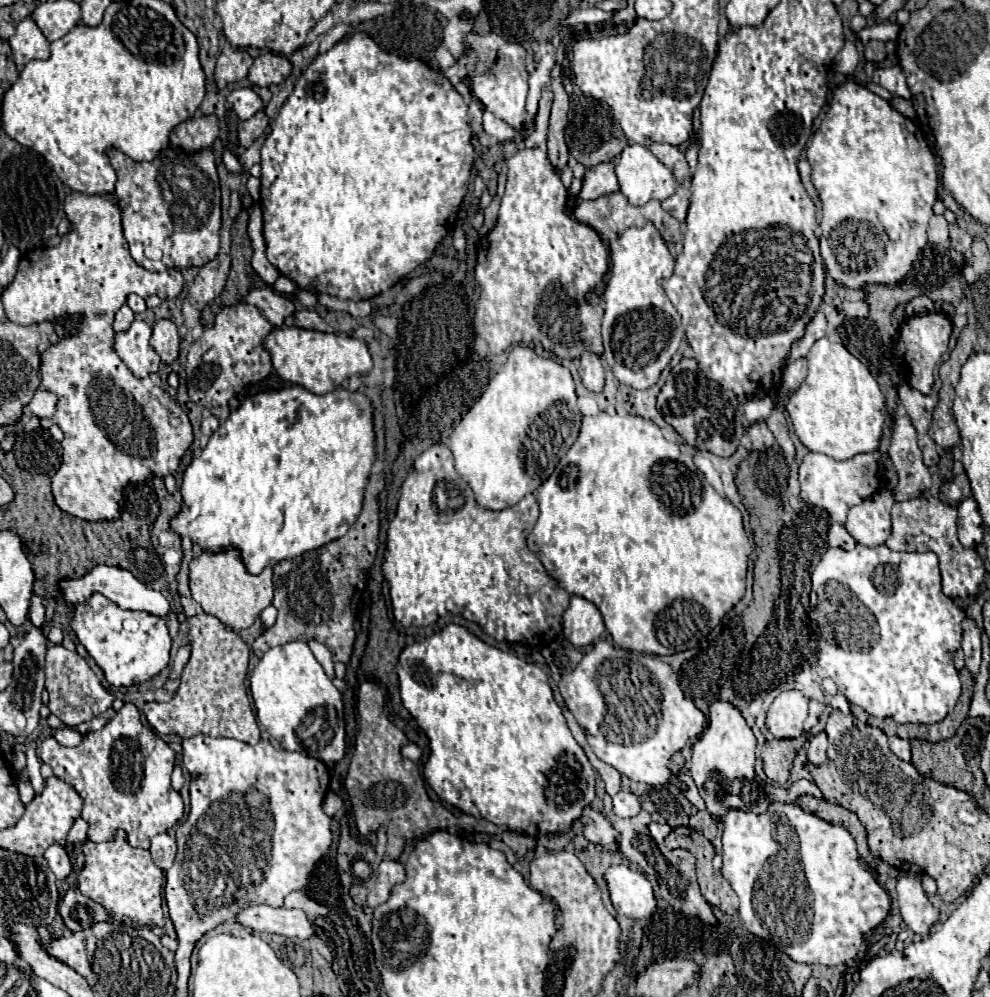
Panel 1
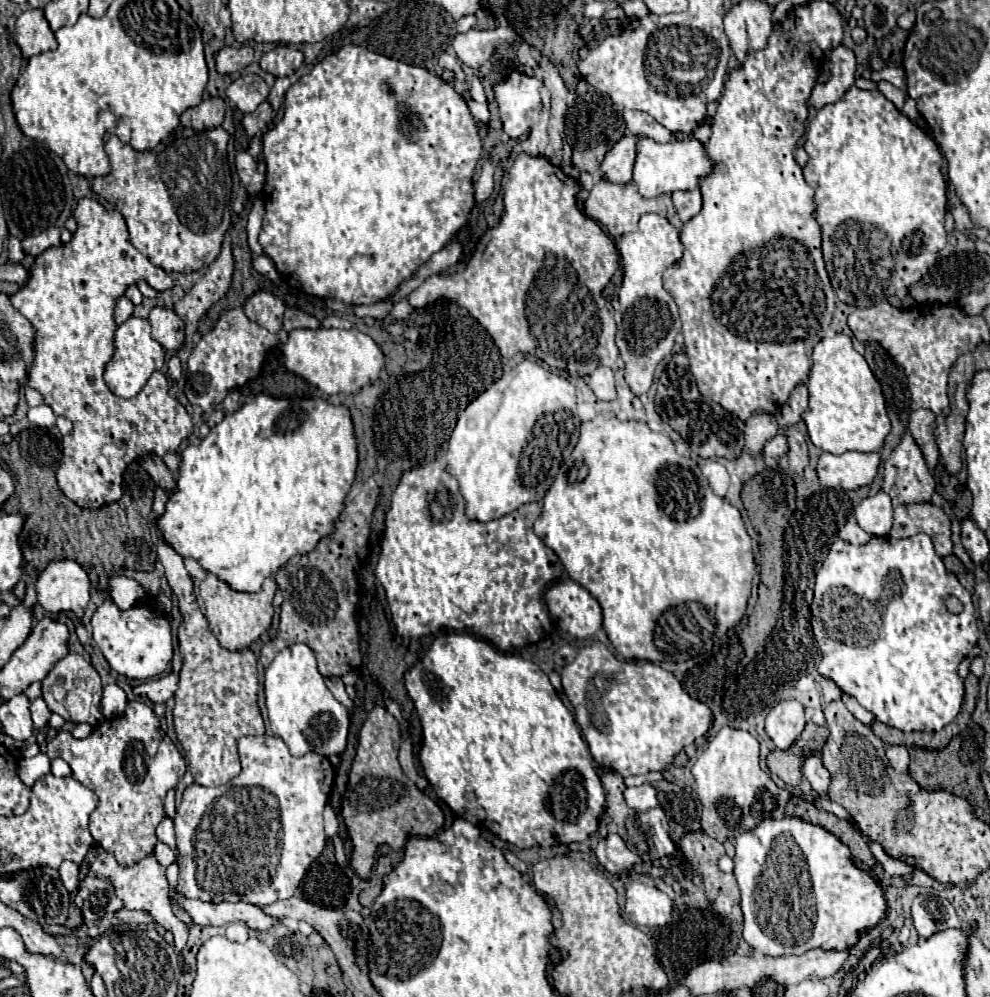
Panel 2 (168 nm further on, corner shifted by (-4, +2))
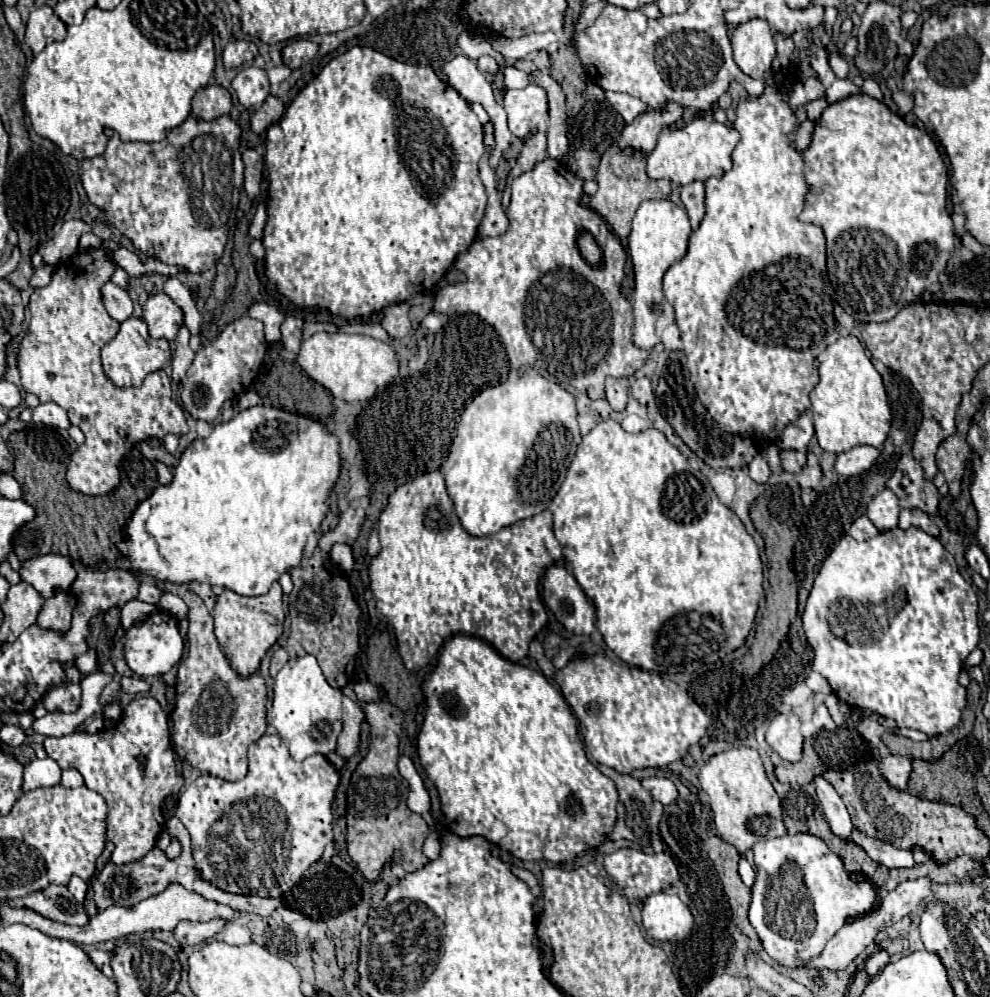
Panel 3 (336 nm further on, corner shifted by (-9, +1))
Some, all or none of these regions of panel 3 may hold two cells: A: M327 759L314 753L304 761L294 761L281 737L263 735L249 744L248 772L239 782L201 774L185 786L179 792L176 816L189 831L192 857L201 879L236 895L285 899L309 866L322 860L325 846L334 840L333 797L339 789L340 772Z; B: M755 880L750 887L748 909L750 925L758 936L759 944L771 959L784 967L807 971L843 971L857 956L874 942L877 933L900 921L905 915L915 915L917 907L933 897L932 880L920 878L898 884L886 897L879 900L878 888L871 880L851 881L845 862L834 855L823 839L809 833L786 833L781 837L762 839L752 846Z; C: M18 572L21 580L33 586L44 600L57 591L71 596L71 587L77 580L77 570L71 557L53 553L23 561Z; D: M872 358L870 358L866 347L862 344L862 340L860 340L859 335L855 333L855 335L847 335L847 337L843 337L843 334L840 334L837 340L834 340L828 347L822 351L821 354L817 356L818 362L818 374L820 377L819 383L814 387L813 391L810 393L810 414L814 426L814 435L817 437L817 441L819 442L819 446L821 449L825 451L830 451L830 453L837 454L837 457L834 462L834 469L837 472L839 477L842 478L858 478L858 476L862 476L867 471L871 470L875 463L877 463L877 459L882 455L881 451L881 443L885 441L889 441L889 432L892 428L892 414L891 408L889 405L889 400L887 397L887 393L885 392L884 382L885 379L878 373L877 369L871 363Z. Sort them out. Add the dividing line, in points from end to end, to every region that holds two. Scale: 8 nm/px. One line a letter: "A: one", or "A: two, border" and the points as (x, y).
A: one
B: two, border (880, 900), (872, 910), (849, 920), (818, 954), (808, 959), (801, 967)
C: one
D: two, border (880, 449), (868, 444), (859, 444), (837, 454)

